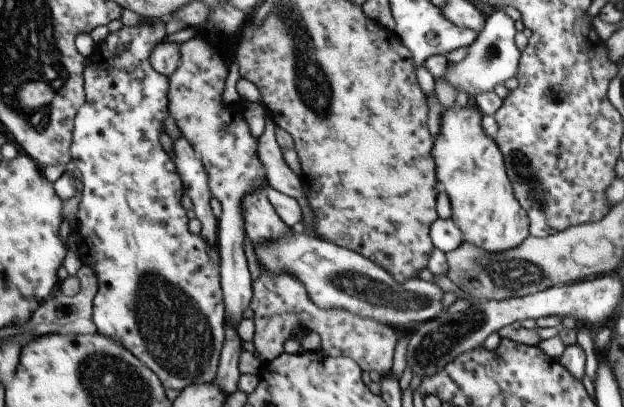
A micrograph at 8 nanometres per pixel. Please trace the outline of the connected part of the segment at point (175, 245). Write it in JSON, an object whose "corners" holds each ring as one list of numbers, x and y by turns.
{"corners":[[153,17,145,23,138,23,129,27,122,25,117,31,109,32,98,45,94,44,93,52,87,58,87,67,83,70,84,102,76,111,71,130,71,143,69,155,75,168,80,170,82,192,77,204,75,232,71,238,76,255,82,263,88,265,95,272,97,278,97,291,92,299,91,320,96,333,107,336,120,343,130,351,138,360,142,361,160,380,166,388,182,390,192,383,212,383,217,373,217,362,225,339,224,311,219,283,219,256,217,250,210,249,198,235,192,235,186,227,188,219,186,211,180,204,183,186,175,169,174,163,160,147,158,136,164,132,162,121,169,116,167,111,167,77,156,72,148,62,148,55,155,44,166,36,164,33,165,19]]}

